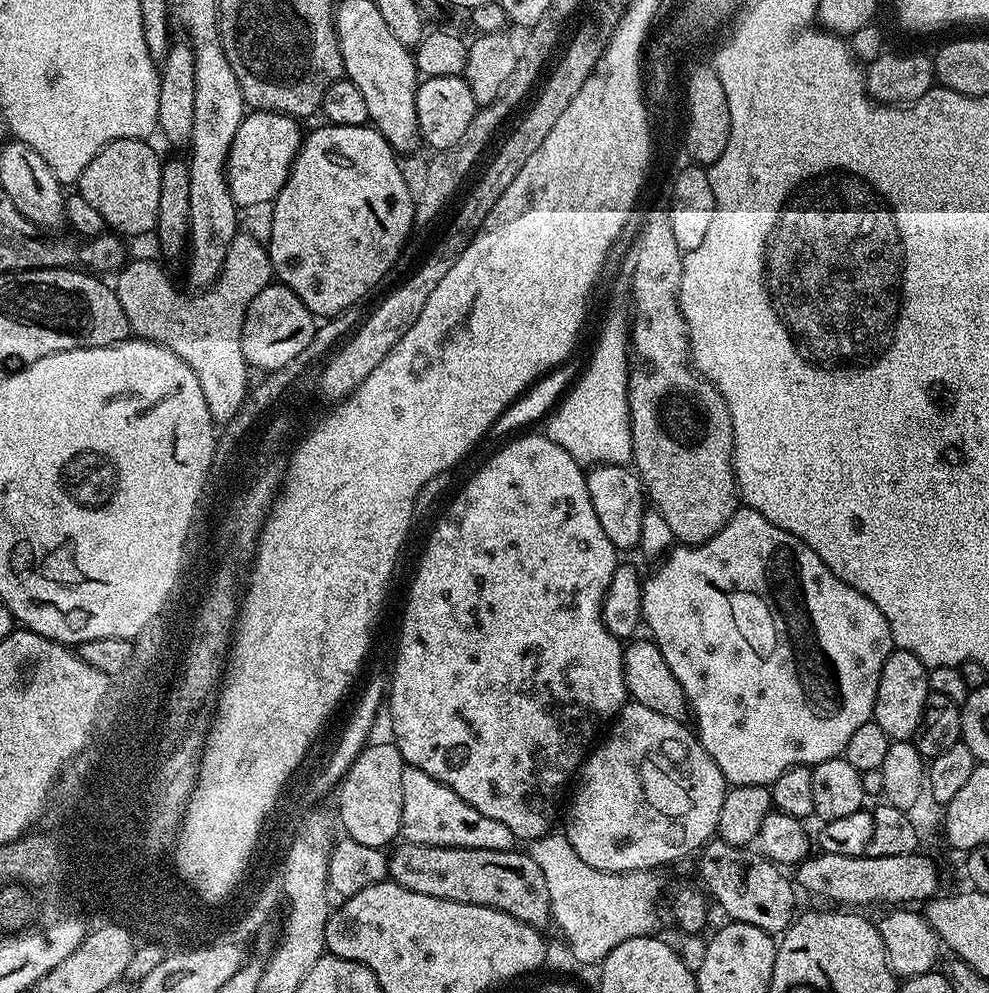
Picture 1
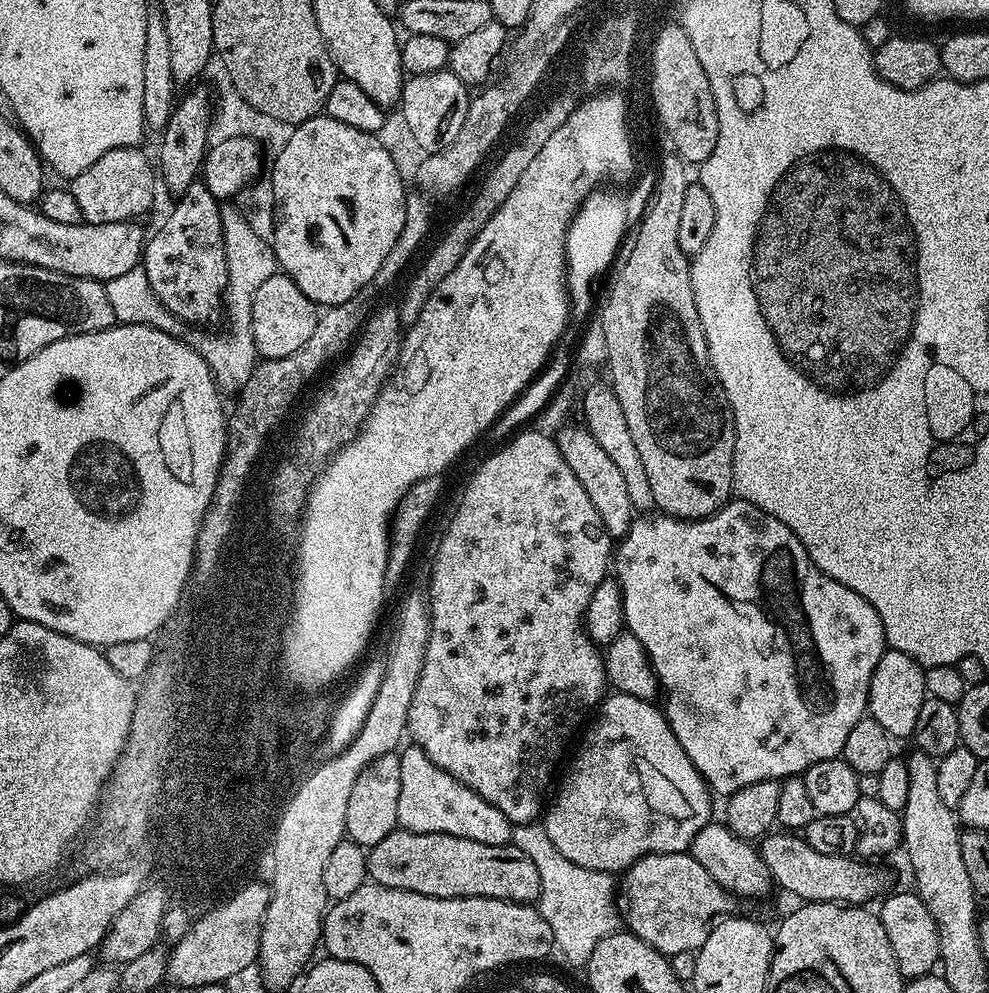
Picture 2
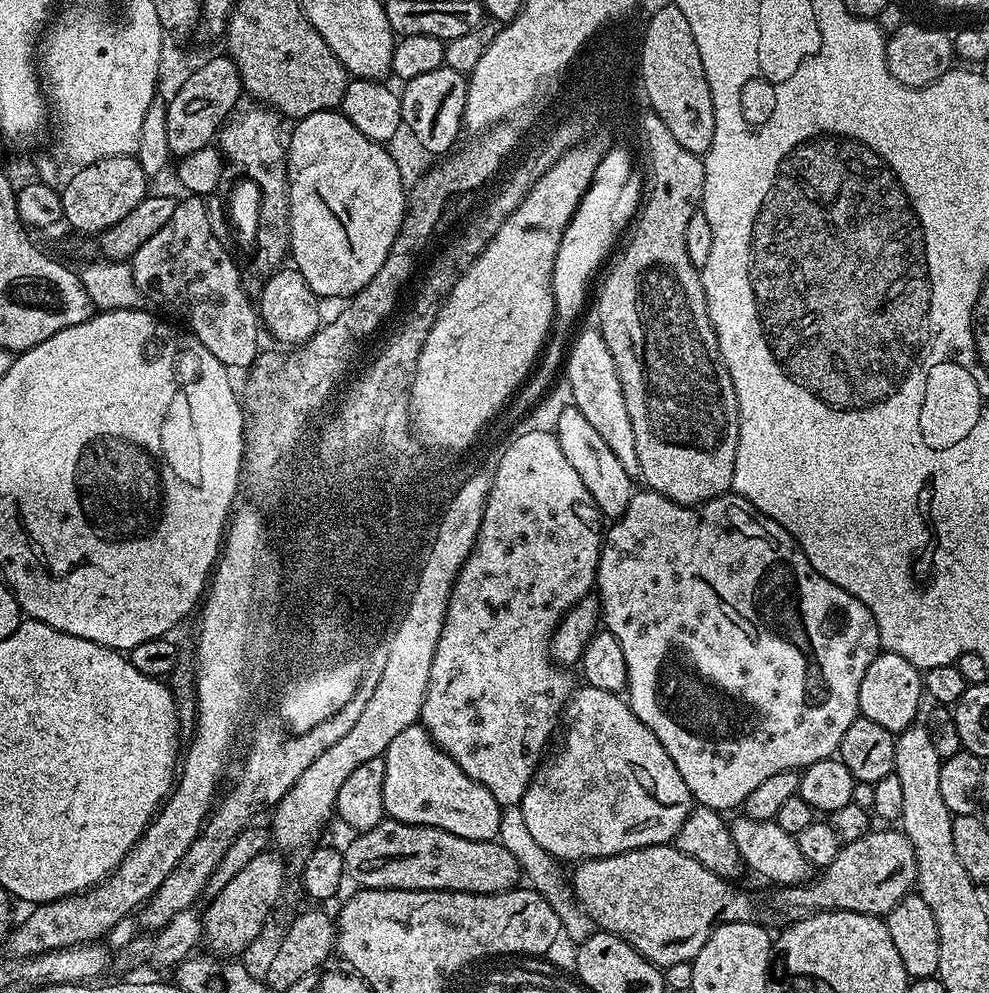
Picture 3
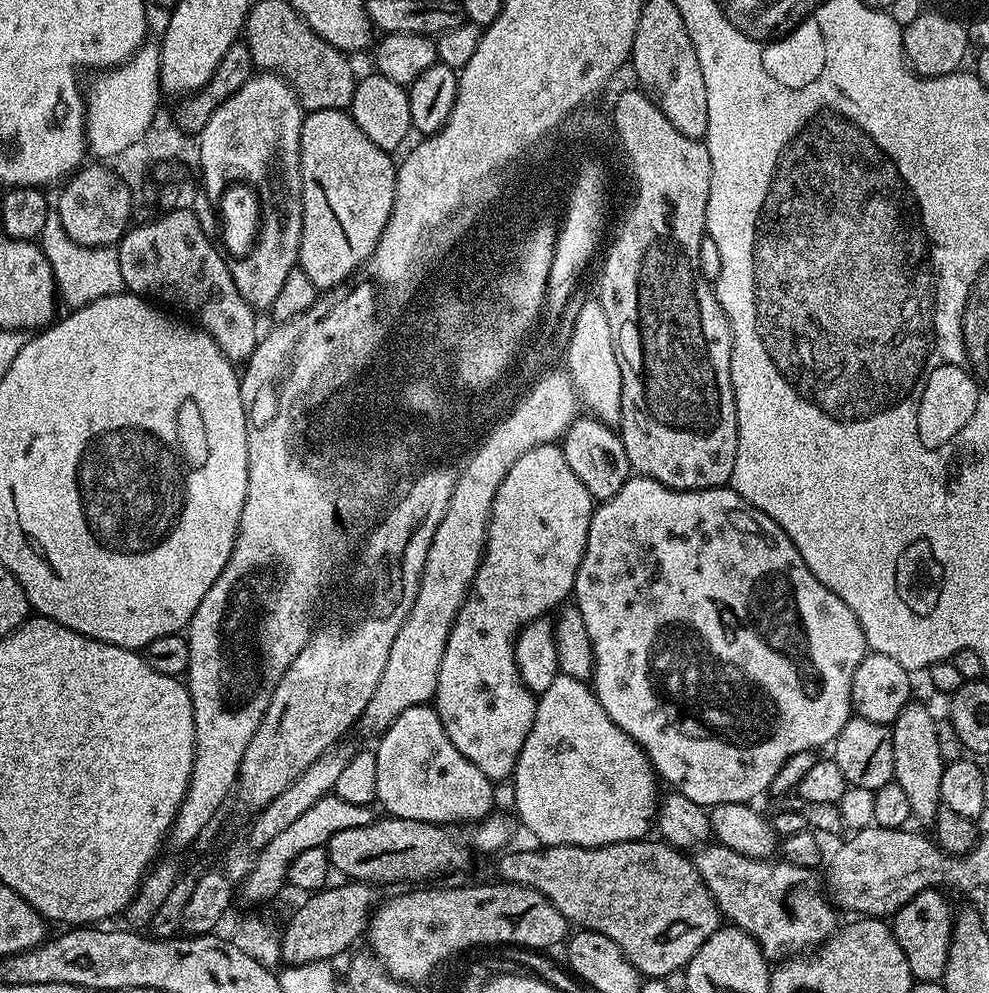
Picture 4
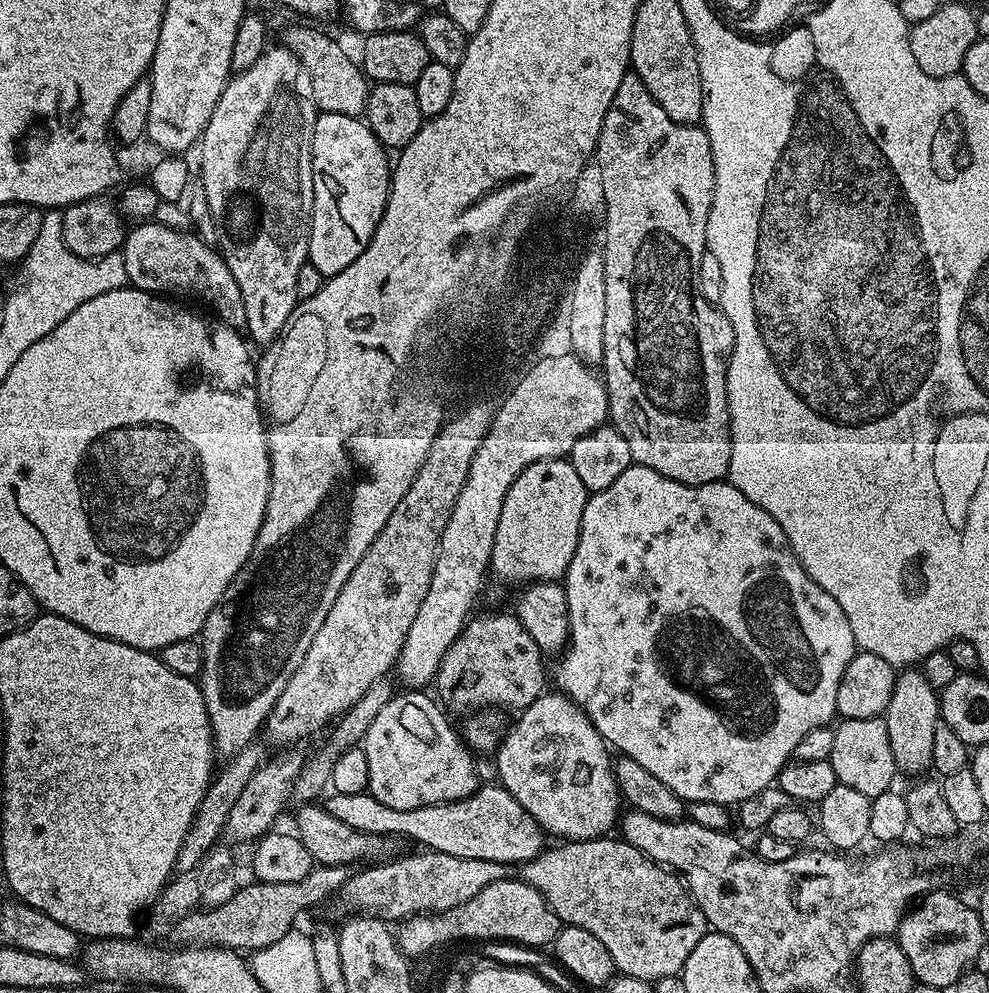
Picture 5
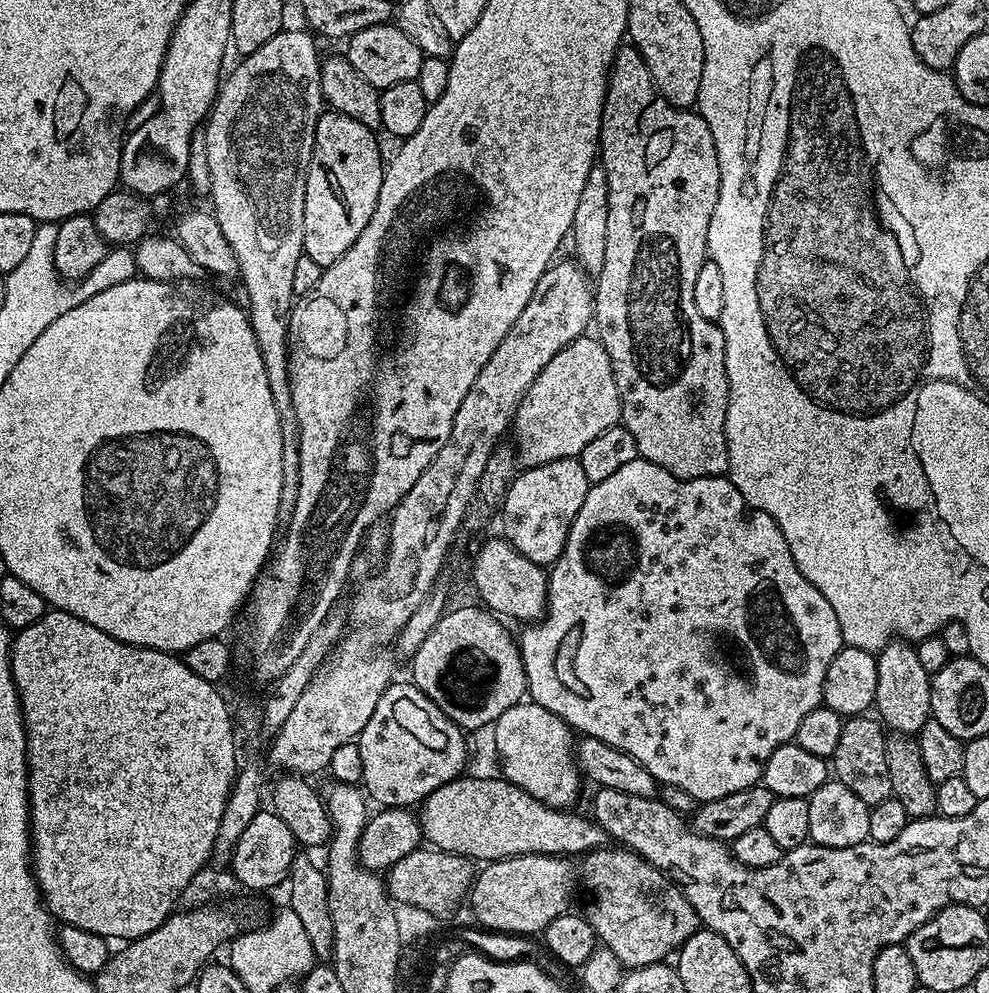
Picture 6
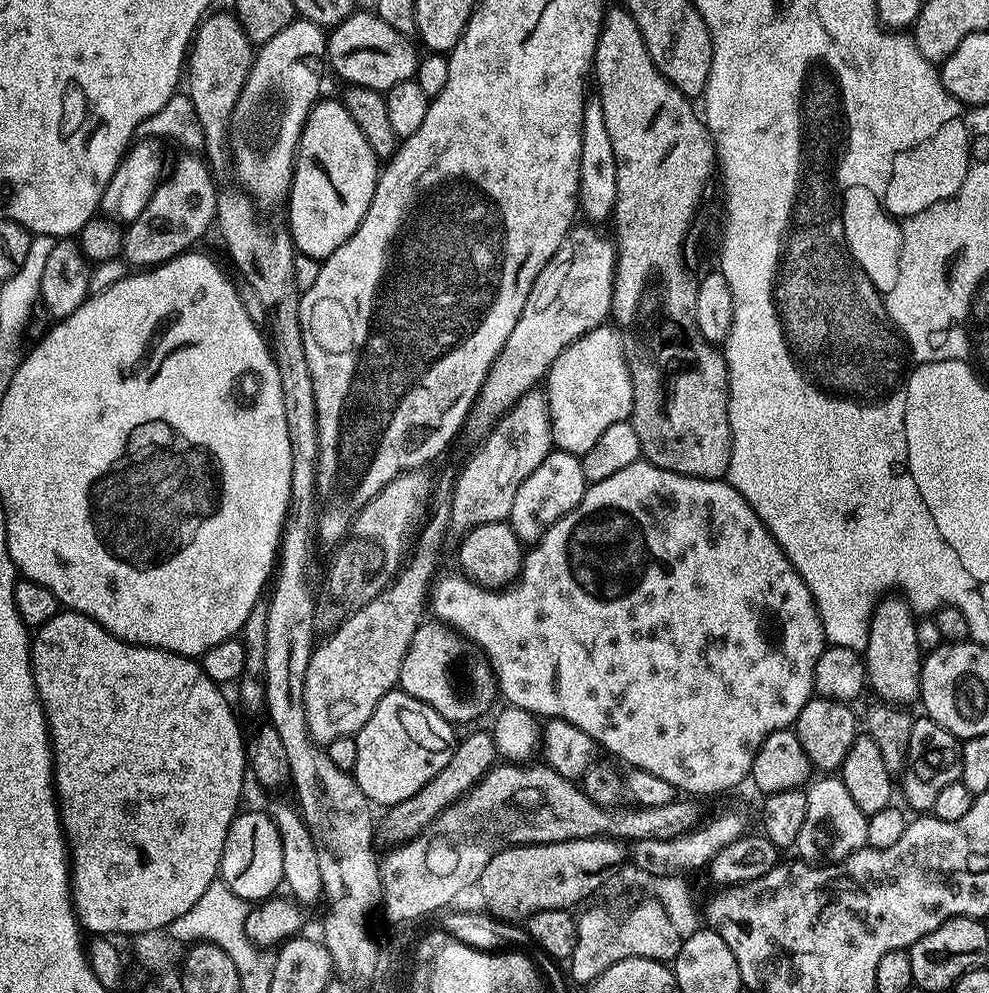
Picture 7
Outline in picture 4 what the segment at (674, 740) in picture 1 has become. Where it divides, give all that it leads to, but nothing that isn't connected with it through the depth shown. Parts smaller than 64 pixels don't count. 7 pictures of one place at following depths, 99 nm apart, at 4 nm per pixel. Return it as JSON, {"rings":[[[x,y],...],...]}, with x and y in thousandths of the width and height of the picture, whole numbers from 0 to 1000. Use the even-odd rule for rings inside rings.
{"rings":[[[564,680],[552,695],[545,698],[542,707],[542,719],[540,721],[540,731],[536,733],[536,739],[532,741],[532,747],[528,747],[528,755],[524,759],[522,773],[517,779],[516,789],[520,794],[522,801],[520,818],[526,821],[526,826],[543,842],[545,849],[550,852],[588,852],[589,854],[604,854],[614,850],[624,850],[634,846],[652,845],[660,837],[663,819],[665,817],[665,782],[663,774],[660,773],[655,760],[637,744],[630,735],[621,731],[617,719],[609,715],[602,697],[592,686],[584,683],[576,683],[572,680]]]}

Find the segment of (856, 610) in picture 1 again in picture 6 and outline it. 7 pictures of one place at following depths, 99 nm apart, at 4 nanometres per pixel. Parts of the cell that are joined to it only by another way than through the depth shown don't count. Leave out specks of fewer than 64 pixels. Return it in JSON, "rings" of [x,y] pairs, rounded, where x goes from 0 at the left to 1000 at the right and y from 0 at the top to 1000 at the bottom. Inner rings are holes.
{"rings":[[[646,461],[633,465],[617,481],[609,481],[609,485],[596,490],[593,506],[588,506],[588,514],[584,514],[576,530],[572,550],[556,570],[552,615],[547,623],[531,632],[534,633],[530,637],[525,637],[524,648],[537,708],[556,715],[556,719],[564,719],[587,742],[600,741],[637,759],[668,791],[686,792],[686,796],[694,796],[705,808],[734,804],[734,800],[769,789],[775,763],[787,751],[802,748],[811,723],[830,712],[835,675],[839,675],[839,667],[854,652],[843,610],[809,577],[795,542],[791,542],[791,534],[779,518],[756,509],[732,479],[687,483],[669,473],[669,469]]]}

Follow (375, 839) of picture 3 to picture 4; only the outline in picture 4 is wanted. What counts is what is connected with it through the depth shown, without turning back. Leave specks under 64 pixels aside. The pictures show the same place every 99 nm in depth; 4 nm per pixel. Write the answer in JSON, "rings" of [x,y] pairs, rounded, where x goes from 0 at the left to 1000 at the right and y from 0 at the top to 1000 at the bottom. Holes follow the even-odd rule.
{"rings":[[[401,822],[387,825],[377,825],[374,832],[362,832],[362,836],[345,836],[332,846],[333,871],[348,881],[345,883],[377,892],[404,890],[407,886],[433,888],[436,882],[472,872],[474,855],[468,849],[465,851],[452,833]]]}

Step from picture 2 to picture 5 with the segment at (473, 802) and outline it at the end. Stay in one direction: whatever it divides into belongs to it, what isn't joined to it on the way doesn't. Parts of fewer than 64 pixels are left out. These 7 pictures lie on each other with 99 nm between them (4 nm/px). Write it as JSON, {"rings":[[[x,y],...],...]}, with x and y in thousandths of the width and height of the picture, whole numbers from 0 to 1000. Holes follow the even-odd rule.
{"rings":[[[429,695],[401,696],[374,728],[366,746],[374,774],[371,798],[398,816],[466,806],[483,793],[478,758],[466,738],[457,734],[450,714],[433,699]]]}

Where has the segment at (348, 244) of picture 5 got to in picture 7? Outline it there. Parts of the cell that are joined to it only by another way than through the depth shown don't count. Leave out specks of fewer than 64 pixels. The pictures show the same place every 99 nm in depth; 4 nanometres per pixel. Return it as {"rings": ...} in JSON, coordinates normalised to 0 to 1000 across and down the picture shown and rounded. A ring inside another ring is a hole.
{"rings":[[[343,100],[321,101],[305,131],[303,149],[299,152],[295,190],[291,193],[289,202],[289,210],[291,209],[289,230],[300,255],[327,264],[334,256],[338,256],[338,252],[342,252],[342,248],[349,246],[362,232],[366,220],[370,220],[370,211],[374,211],[381,176],[382,158],[378,155],[374,143],[370,143],[370,135],[362,131],[362,123],[354,119],[354,111],[350,111],[350,107]]]}

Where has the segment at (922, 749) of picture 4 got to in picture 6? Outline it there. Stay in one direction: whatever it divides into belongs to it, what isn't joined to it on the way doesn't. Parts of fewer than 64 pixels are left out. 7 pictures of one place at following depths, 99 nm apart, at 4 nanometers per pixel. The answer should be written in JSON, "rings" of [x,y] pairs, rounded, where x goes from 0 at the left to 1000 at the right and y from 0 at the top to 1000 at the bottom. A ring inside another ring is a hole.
{"rings":[[[909,642],[902,646],[886,661],[888,695],[885,716],[902,737],[926,741],[942,719],[942,687],[939,677],[928,667],[928,659],[921,648]]]}

